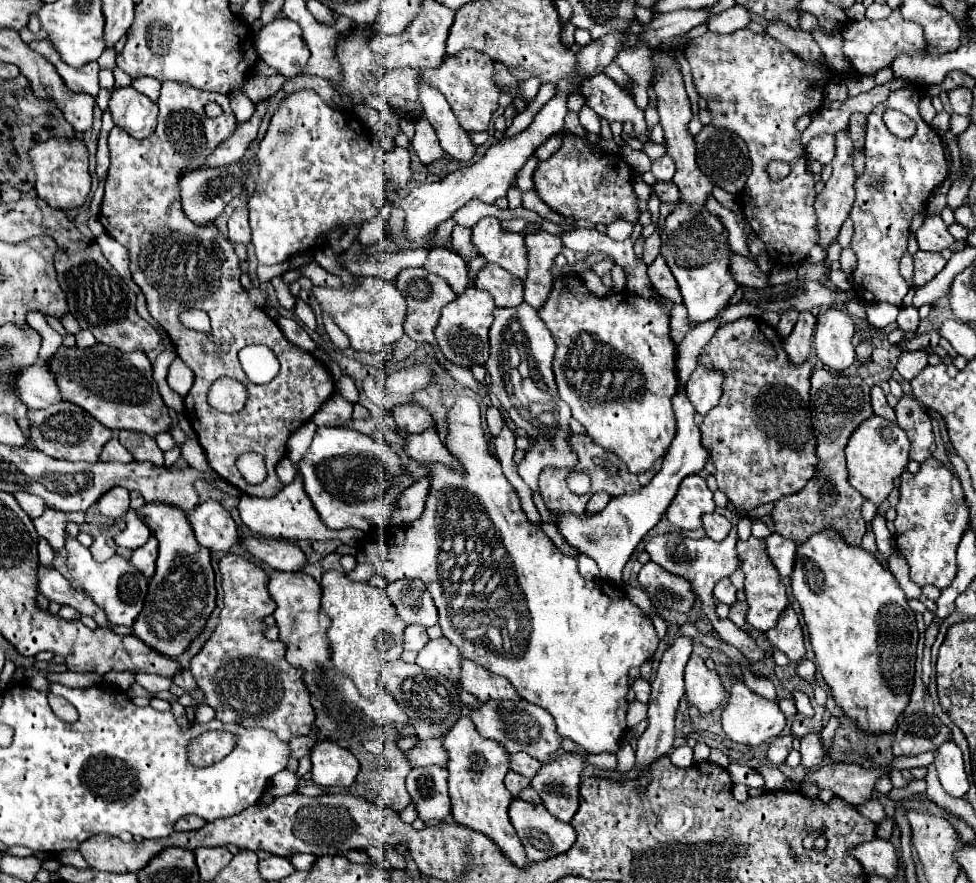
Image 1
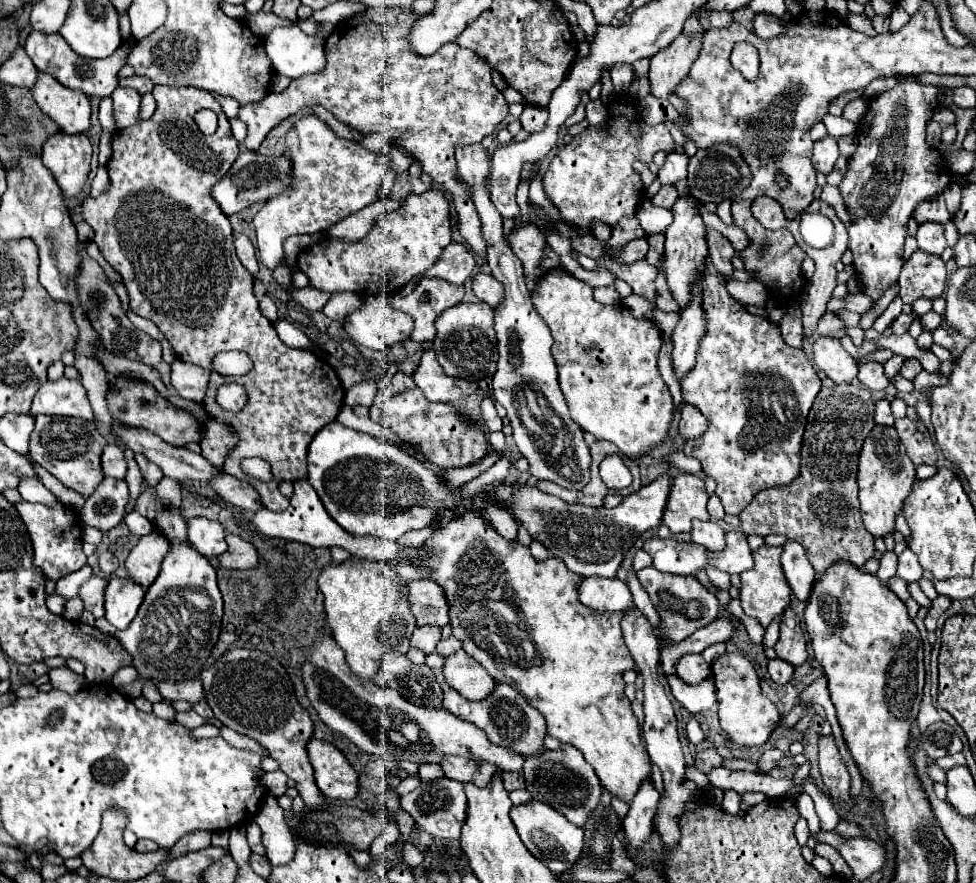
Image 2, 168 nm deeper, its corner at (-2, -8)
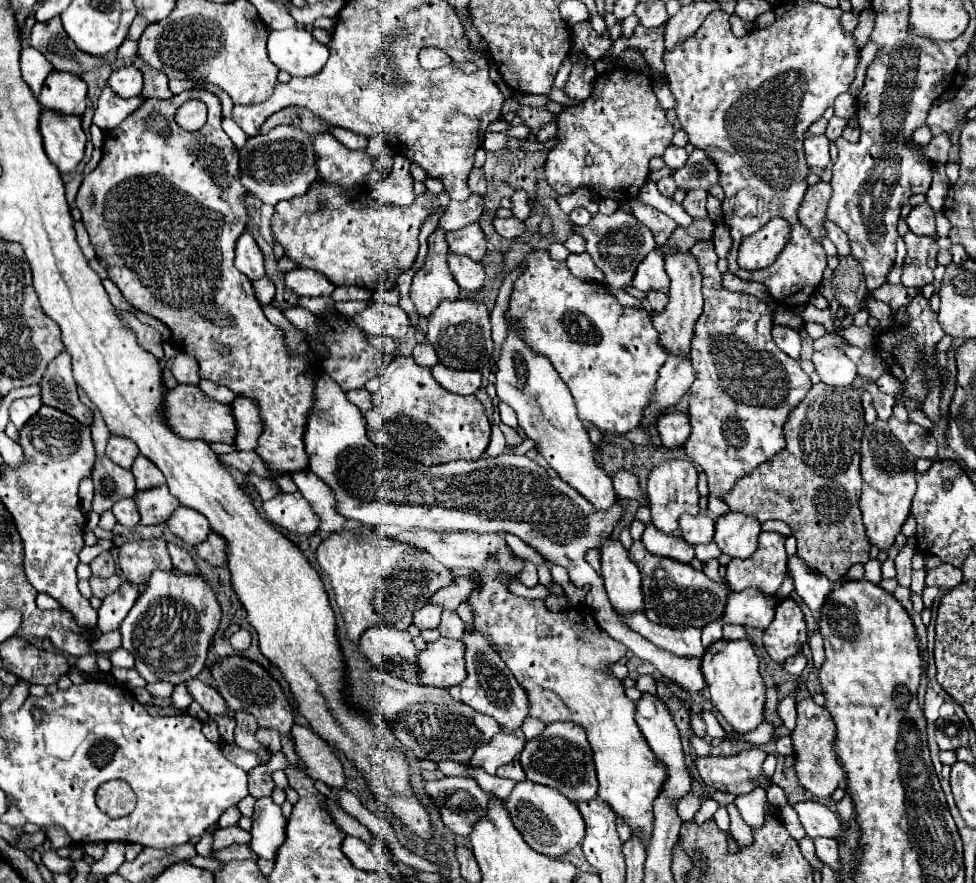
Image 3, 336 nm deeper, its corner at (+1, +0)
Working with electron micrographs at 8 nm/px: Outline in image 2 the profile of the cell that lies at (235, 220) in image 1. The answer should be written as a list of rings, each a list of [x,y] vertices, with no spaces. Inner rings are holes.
[[[235,235],[235,249],[237,249],[237,257],[241,261],[241,265],[255,275],[259,271],[259,261],[255,257],[255,247],[251,245],[251,241],[245,235]]]

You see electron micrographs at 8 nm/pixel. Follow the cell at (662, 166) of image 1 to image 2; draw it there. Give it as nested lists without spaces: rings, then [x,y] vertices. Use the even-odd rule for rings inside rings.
[[[669,153],[667,161],[659,169],[657,177],[663,185],[671,185],[671,183],[687,177],[687,165],[689,165],[689,157],[685,153]]]

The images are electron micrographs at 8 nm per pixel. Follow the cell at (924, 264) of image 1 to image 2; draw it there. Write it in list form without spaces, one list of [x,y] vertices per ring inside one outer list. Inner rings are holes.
[[[915,251],[909,261],[905,261],[901,275],[899,275],[899,297],[903,303],[913,303],[919,297],[937,299],[941,297],[947,283],[945,263],[937,255],[929,255],[925,251]]]

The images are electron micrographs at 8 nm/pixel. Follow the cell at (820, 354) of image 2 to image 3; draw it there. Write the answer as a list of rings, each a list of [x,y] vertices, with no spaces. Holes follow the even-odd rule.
[[[838,347],[814,351],[812,363],[826,385],[850,385],[856,379],[856,365]]]

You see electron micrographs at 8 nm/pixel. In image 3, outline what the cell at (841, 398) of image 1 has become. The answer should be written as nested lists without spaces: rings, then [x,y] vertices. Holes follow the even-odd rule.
[[[826,383],[814,385],[804,401],[790,413],[788,423],[784,425],[786,433],[786,449],[774,457],[774,461],[762,463],[762,467],[754,469],[754,473],[742,477],[734,491],[724,497],[726,505],[734,513],[750,515],[758,523],[768,519],[780,519],[790,529],[798,541],[798,555],[810,565],[810,569],[826,575],[832,583],[842,581],[848,569],[854,563],[866,563],[870,559],[870,541],[866,537],[866,529],[862,525],[858,497],[860,497],[860,441],[864,429],[864,409],[860,401],[860,393],[852,387],[832,387]]]

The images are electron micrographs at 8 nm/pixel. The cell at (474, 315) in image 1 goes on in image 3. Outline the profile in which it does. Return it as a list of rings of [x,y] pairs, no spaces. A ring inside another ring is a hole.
[[[456,299],[440,301],[438,309],[428,317],[428,341],[438,353],[438,359],[452,369],[480,371],[488,365],[494,353],[494,341],[490,331],[490,313],[482,301],[476,299]]]

